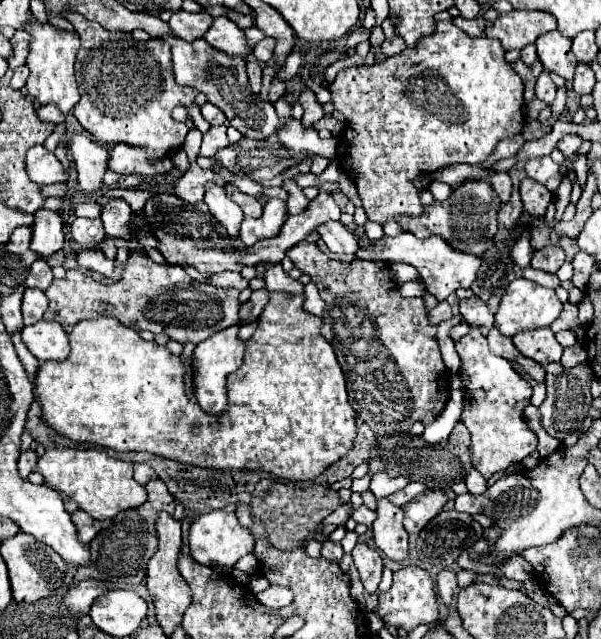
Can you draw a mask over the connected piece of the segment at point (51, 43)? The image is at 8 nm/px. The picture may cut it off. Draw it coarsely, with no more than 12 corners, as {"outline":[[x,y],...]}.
{"outline":[[28,28],[28,96],[70,114],[80,100],[76,32]]}

